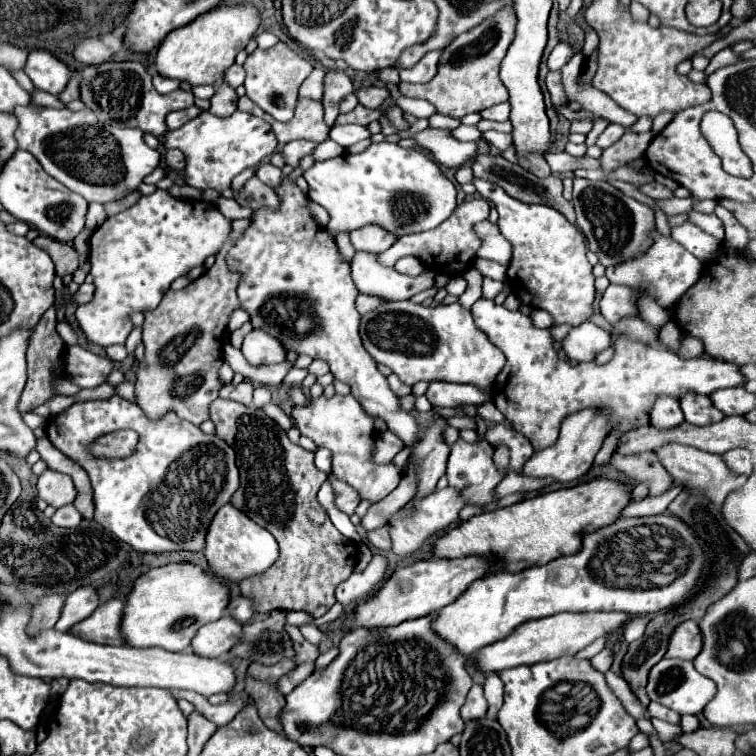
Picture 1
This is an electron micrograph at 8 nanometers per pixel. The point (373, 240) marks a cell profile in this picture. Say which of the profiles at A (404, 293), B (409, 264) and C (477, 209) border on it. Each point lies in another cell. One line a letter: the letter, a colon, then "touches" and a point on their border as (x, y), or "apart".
A: touches (367, 251)
B: apart
C: touches (389, 247)

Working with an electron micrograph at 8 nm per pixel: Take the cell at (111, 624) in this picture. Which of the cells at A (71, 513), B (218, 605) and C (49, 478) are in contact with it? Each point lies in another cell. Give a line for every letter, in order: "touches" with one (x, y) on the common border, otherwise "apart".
A: apart
B: touches (120, 624)
C: apart

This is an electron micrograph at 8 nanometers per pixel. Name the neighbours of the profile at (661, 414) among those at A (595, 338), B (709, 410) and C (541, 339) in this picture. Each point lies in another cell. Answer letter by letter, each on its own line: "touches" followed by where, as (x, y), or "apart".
A: apart
B: touches (681, 409)
C: touches (656, 400)

